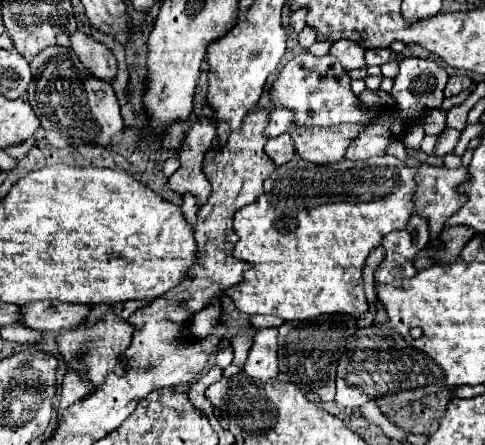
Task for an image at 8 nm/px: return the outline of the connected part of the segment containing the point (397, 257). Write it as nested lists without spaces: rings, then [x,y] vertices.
[[[412,215],[408,229],[393,231],[382,239],[385,257],[374,269],[374,283],[390,283],[398,285],[398,275],[416,275],[412,259],[429,241],[428,223]]]

